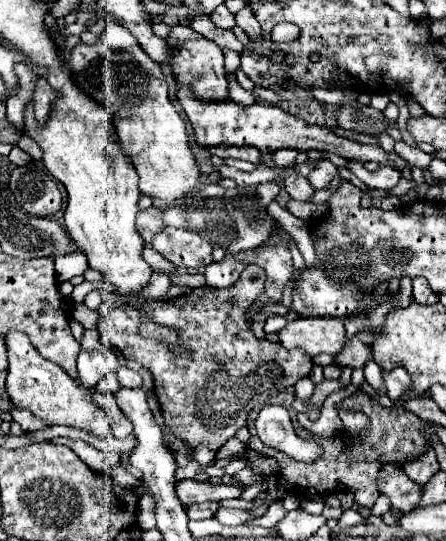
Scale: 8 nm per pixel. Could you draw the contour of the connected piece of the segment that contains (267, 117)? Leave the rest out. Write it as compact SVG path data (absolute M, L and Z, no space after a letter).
M180 88L178 90L178 100L188 116L188 120L192 122L192 128L196 132L196 142L202 146L216 146L216 144L234 144L234 146L256 146L258 150L266 152L274 152L278 148L296 148L300 152L308 152L308 150L320 150L320 152L330 152L336 156L342 156L346 160L354 160L354 162L378 162L382 166L392 166L396 170L404 170L408 168L408 162L404 158L400 158L396 152L386 152L380 146L370 146L370 144L360 144L356 140L348 140L348 138L340 138L336 136L332 130L318 126L318 124L308 124L304 118L290 114L288 110L282 110L278 106L266 106L266 104L252 104L248 108L242 108L234 102L198 102L192 92L188 88Z

